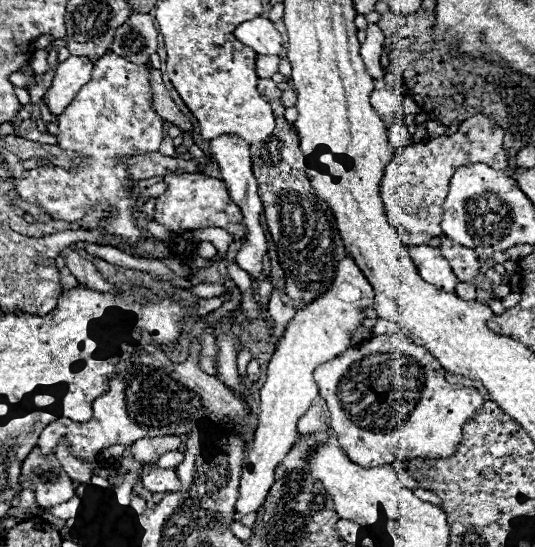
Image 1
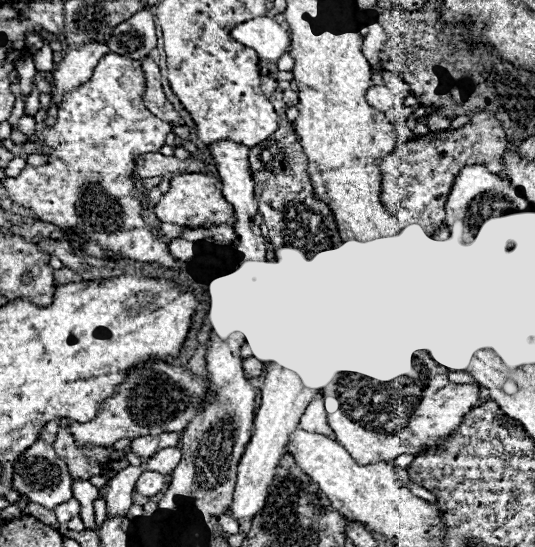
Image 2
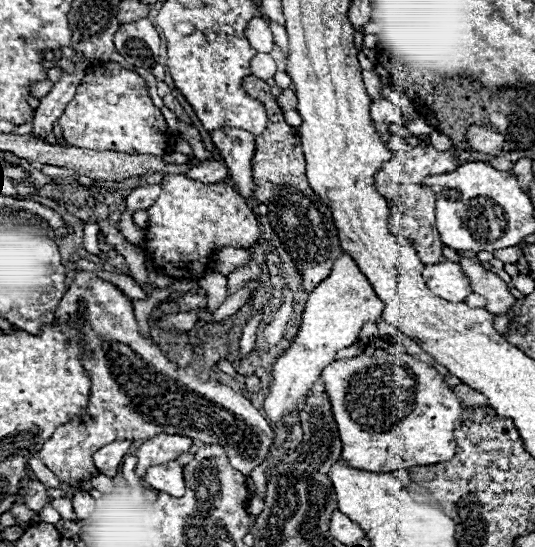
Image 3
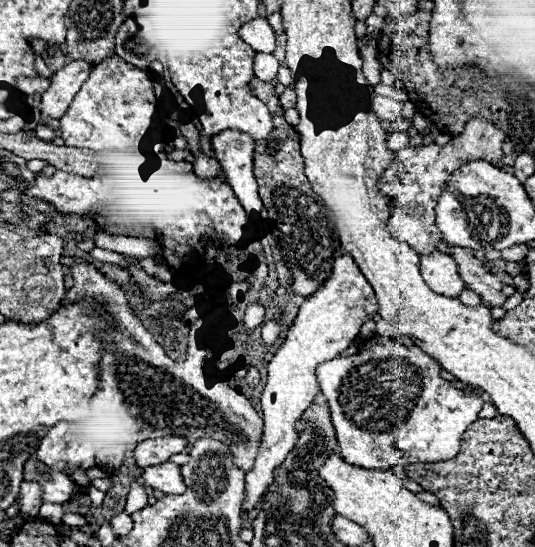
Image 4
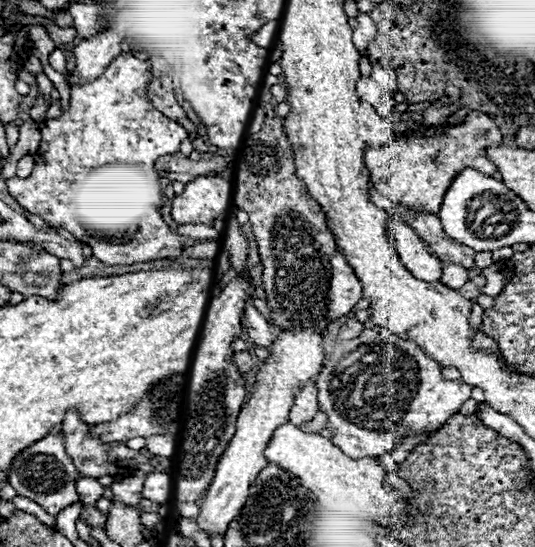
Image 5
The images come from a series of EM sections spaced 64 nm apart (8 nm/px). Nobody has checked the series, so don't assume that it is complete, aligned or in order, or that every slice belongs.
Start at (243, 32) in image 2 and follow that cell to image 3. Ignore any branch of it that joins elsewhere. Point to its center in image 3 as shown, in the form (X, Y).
(259, 34)

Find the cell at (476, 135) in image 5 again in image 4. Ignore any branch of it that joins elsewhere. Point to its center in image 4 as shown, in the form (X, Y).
(414, 184)

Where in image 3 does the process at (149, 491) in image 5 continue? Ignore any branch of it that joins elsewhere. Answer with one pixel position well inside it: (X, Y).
(168, 479)

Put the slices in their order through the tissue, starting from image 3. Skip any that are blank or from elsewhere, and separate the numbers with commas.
3, 4, 1, 2, 5

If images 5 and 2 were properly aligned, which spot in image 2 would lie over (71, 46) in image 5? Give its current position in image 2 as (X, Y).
(61, 44)

